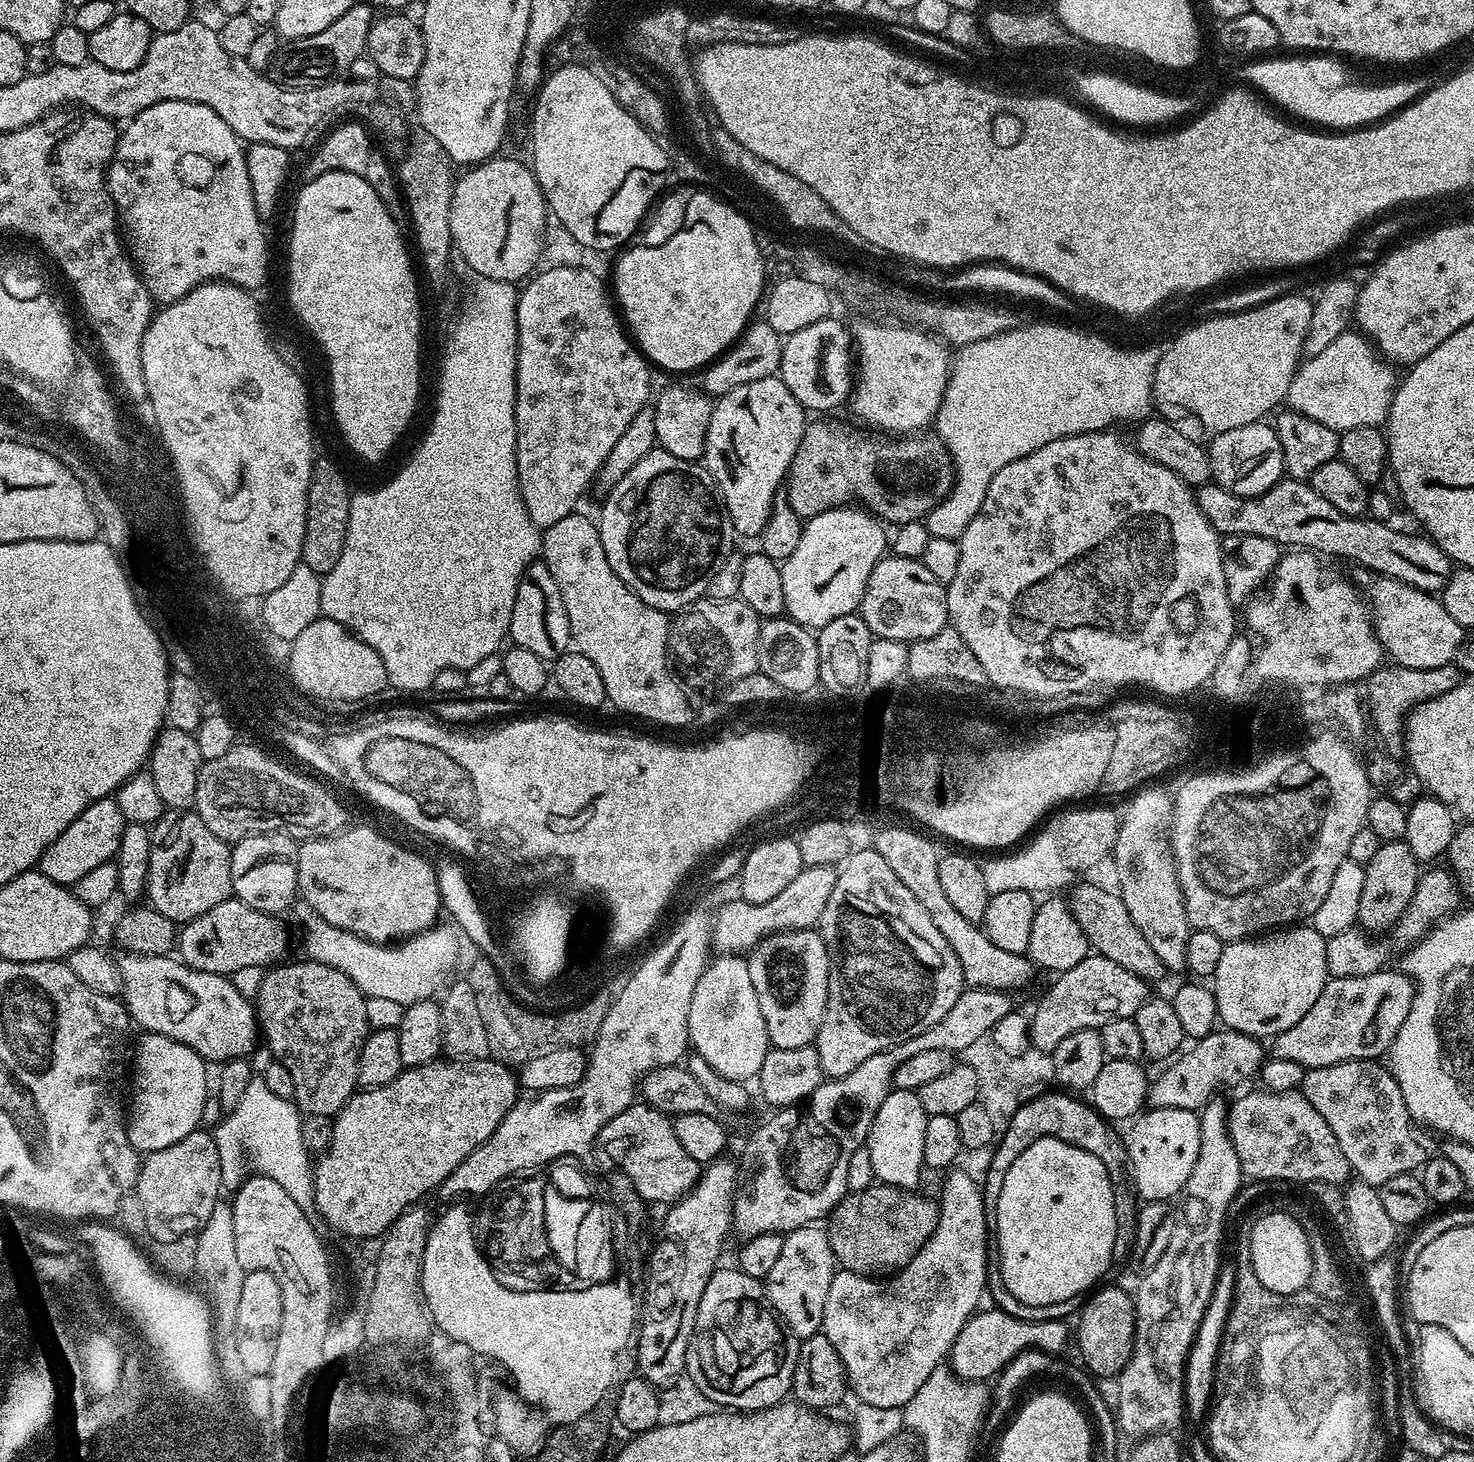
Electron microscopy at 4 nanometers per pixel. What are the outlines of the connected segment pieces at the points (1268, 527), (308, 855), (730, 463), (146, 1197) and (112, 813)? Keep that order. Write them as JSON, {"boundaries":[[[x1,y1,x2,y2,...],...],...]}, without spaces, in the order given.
{"boundaries":[[[1282,478,1261,496,1239,496,1218,483,1209,482,1199,485,1194,495,1198,510,1206,514,1206,522,1210,522,1221,537,1270,538,1281,546,1307,550,1321,557,1341,556,1344,560,1353,560,1369,568,1369,573,1389,576,1406,586,1433,594,1443,593,1454,571,1452,560,1427,535,1411,536,1408,532,1392,528,1391,523,1342,514,1342,510,1334,510,1322,494,1313,490,1311,483,1302,480]],[[360,824,357,828,353,826,345,827,344,831,337,832,335,836,323,836,313,840,305,840,298,847,298,896,301,901,305,900,309,904,311,911,323,918,330,926,341,928,347,932,352,932,360,936,363,940,369,940,375,944,387,944,389,942,399,942,407,940,409,936,416,936,420,932,433,927,436,920,442,916,441,896,439,894,438,878,435,877,433,861,427,856,419,856,416,852,411,852,408,848,403,848,396,840,391,840,388,836,383,836,376,828,371,828,368,824]],[[776,374,740,385,713,403,702,463,720,492,720,498,730,514,732,531,737,537,759,537,766,526,774,494,785,483,788,467,798,450,798,442,802,442,805,423,806,409,798,402,798,398,794,398,794,394,790,394,788,387]],[[197,1130,186,1134,182,1142,166,1150,147,1153,140,1166,134,1194,146,1214,147,1235,158,1242,172,1242,183,1235,198,1233,206,1226,216,1204,221,1203,220,1190,225,1187,218,1147,211,1131]],[[115,799,99,800,86,806,86,810,82,810,82,814,78,814,78,818,74,818,74,822,70,822,70,826,66,826,66,830,62,830,62,834,58,834,58,838,54,838,52,845,40,855,38,870,59,884,76,884,78,878,90,874,90,870,115,861,125,823,122,810,118,810]]]}

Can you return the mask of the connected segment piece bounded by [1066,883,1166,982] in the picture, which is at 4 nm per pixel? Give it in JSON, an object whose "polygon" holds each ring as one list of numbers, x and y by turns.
{"polygon":[[1078,884,1067,893,1066,899,1078,926,1082,926,1082,934,1086,934,1089,949,1095,955,1110,958,1110,962,1118,962,1118,966,1130,970,1130,974,1138,974,1143,980,1155,982,1166,976,1162,961,1146,943,1142,930,1134,926,1134,918,1130,918,1130,910,1126,910,1120,895,1115,891,1107,892,1096,884]]}

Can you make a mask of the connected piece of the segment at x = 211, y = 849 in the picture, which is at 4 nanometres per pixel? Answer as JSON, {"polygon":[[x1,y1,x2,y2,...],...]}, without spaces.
{"polygon":[[168,810,160,817,157,824,151,825,152,841,150,842,150,864,146,878,146,900,158,914,166,914,166,918,183,926,188,921,206,914,206,910,214,910,218,902,232,896,230,882,230,858,232,849,222,838,210,834,210,826,202,822,202,818,194,810]]}

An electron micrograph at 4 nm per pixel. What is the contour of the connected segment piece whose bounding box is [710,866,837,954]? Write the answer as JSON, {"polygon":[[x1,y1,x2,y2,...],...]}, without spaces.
{"polygon":[[805,866,782,889,782,894,770,898,770,902,751,904,733,898,729,904,715,909,712,917,711,947,720,954,747,954,761,940,775,932,815,929,822,918,822,910,826,910,826,902,830,902,830,894,834,894,836,874,837,869,832,866]]}

